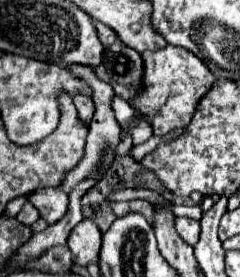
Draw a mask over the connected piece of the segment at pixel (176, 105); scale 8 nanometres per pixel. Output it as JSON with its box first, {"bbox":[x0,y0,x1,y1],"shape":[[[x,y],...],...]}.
{"bbox":[130,46,214,136],"shape":[[[164,46],[162,50],[146,50],[142,52],[144,58],[144,92],[140,98],[134,98],[130,104],[144,116],[148,116],[148,122],[154,128],[156,136],[168,134],[174,128],[188,126],[194,110],[200,102],[200,98],[210,90],[214,84],[214,74],[208,70],[208,66],[198,60],[188,50],[182,50],[180,46]]]}

